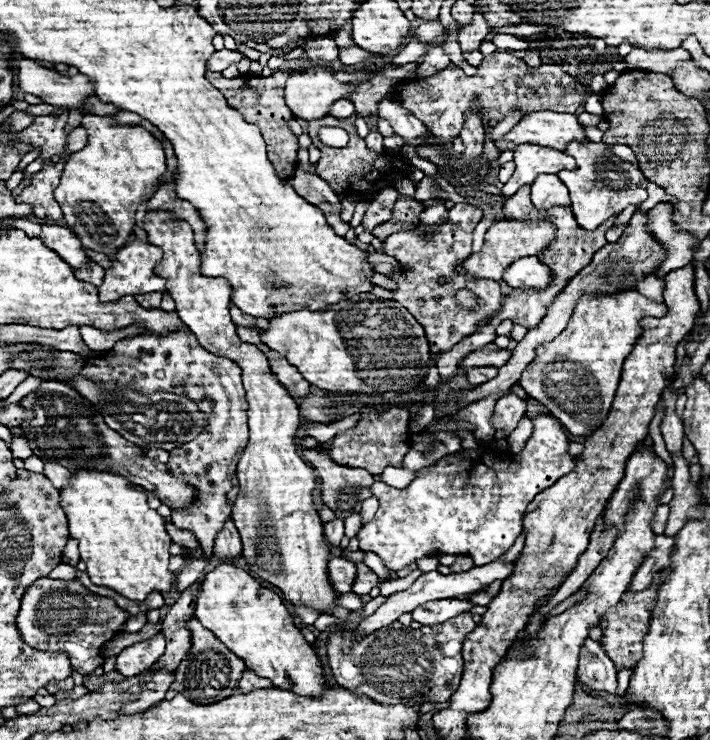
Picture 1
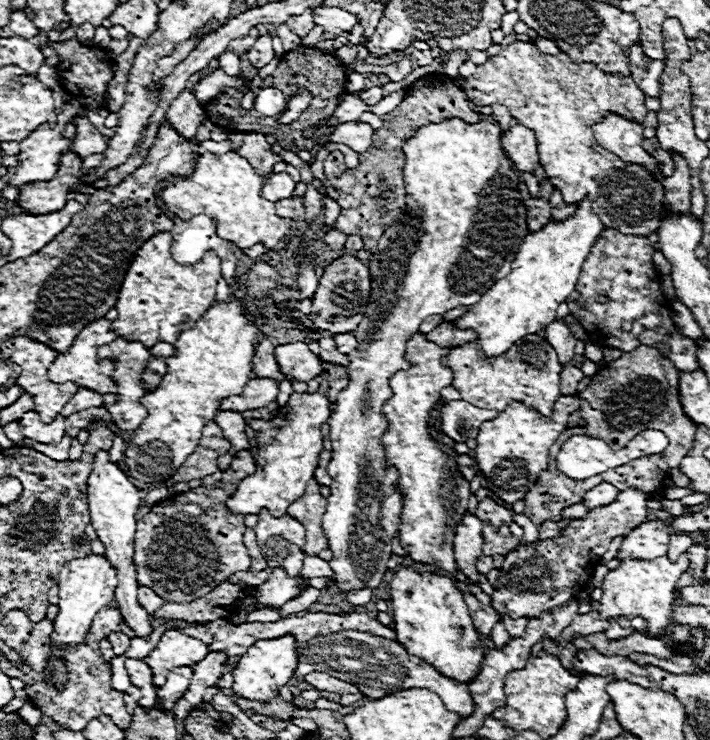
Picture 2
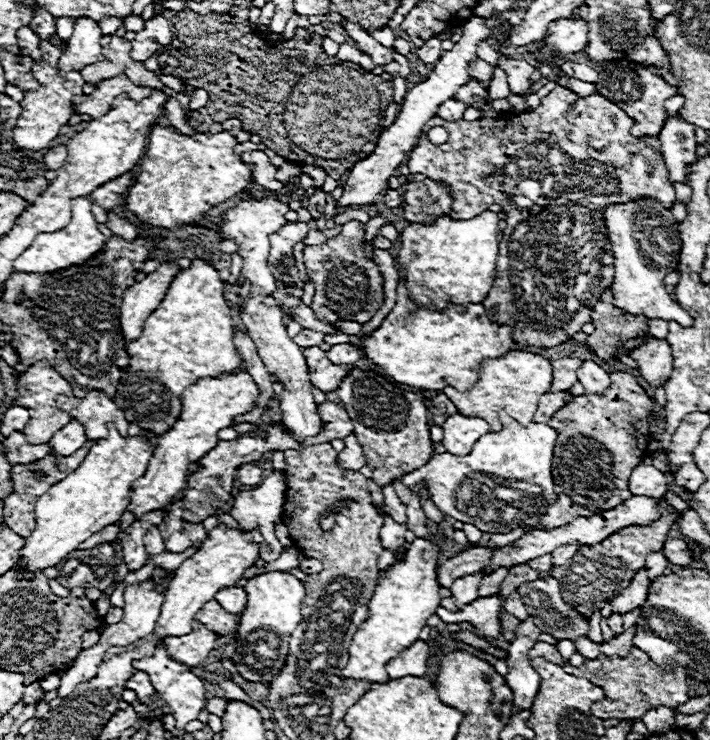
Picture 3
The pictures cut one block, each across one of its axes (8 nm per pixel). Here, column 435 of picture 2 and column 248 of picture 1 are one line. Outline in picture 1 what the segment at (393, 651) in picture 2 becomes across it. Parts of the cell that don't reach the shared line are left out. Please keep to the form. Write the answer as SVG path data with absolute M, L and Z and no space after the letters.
M244 670L240 682L238 682L238 688L242 692L248 692L248 690L258 690L258 688L272 688L272 682L268 678L260 678L256 672L252 670Z

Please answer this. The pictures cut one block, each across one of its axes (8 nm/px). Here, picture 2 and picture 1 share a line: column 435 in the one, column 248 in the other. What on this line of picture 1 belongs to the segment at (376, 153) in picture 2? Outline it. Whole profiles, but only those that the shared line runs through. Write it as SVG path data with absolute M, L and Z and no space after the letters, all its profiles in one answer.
M206 70L206 78L224 94L224 98L228 100L228 104L238 110L246 122L256 124L262 132L262 138L268 146L268 160L272 162L276 176L286 180L292 176L292 172L296 170L296 152L298 152L298 138L292 134L288 122L292 118L292 110L284 104L284 86L286 80L292 76L292 72L274 72L268 78L254 78L244 74L242 76L242 88L240 88L240 80L238 78L224 78L220 72L212 72Z

